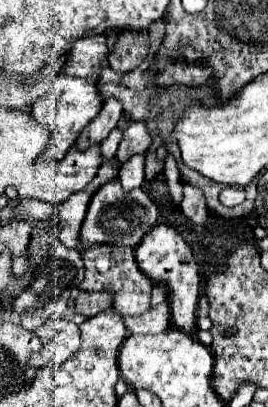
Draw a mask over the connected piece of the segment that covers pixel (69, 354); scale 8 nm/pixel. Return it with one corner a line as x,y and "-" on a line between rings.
50,319
42,323
34,331
42,343
42,353
32,355
30,367
44,367
54,361
54,365
62,365
64,361
72,359
80,349
80,329
76,323
66,319

